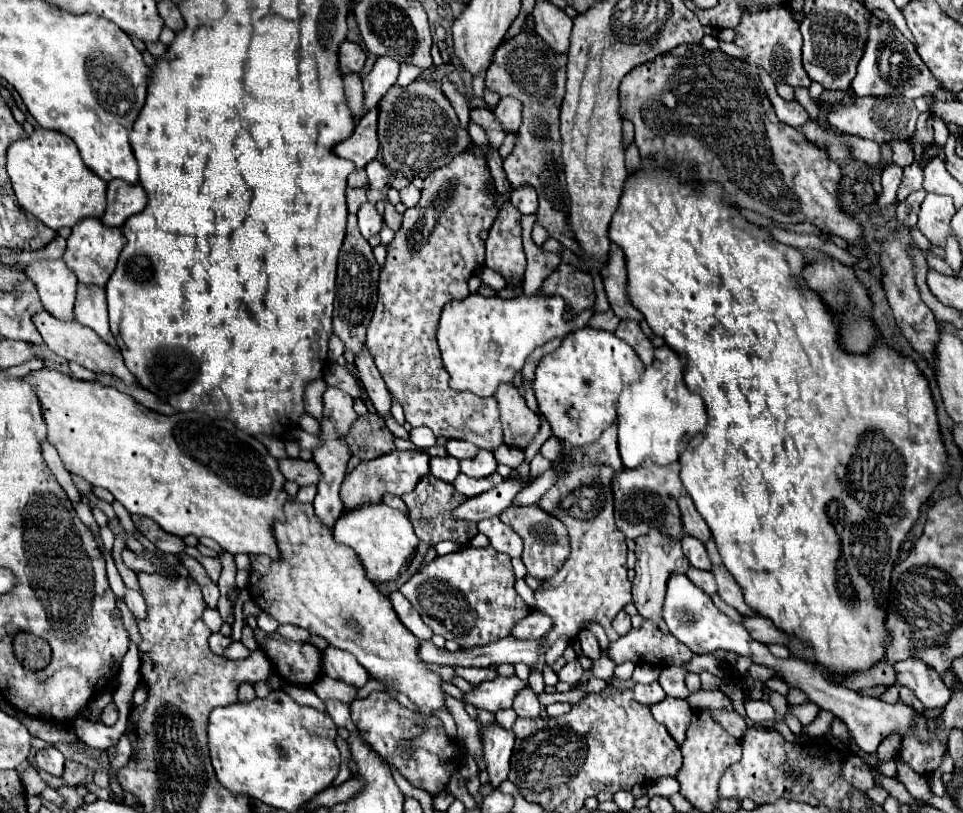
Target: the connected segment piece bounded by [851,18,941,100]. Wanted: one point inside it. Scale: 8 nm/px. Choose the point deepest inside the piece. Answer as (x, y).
(890, 65)

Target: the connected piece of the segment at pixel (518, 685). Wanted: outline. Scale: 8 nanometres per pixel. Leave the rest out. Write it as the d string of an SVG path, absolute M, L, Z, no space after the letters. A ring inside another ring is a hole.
M497 676L495 680L485 680L471 688L471 692L463 694L463 700L473 704L475 708L483 708L489 712L497 712L501 708L511 708L515 694L525 686L517 676L505 678Z

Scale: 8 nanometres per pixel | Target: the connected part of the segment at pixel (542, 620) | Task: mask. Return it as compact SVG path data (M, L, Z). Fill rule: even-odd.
M531 612L527 618L523 618L513 628L513 636L521 638L521 640L527 640L527 638L535 640L535 638L543 638L551 628L553 628L553 622L549 622L549 618L545 618L545 614Z

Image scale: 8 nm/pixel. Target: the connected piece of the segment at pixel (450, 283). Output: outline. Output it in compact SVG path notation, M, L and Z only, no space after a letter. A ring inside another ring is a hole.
M473 152L459 154L425 178L419 204L405 210L403 224L387 248L375 314L367 326L367 348L391 394L401 402L405 420L413 428L427 426L435 436L467 440L483 450L503 444L497 402L449 388L435 330L443 306L467 298L467 280L483 266L485 244L479 232L489 230L499 216L495 196L489 166ZM489 182L491 192L485 192Z

